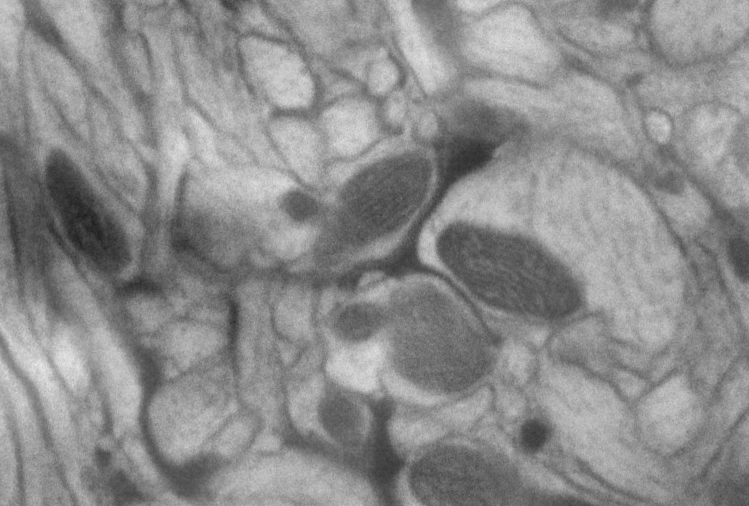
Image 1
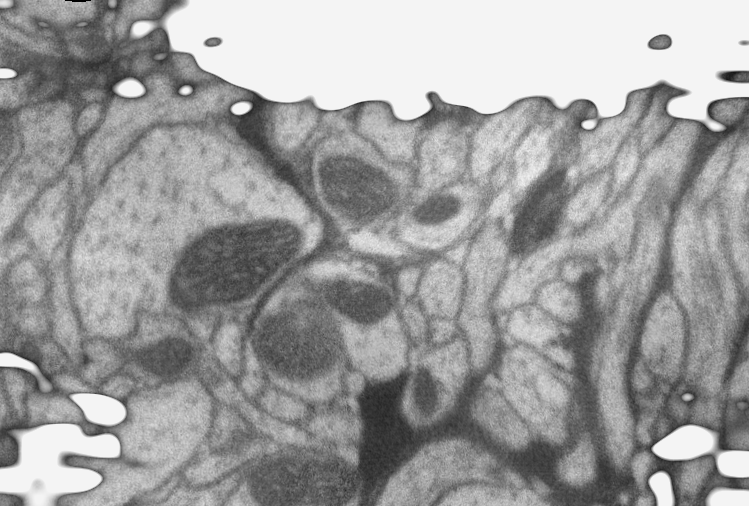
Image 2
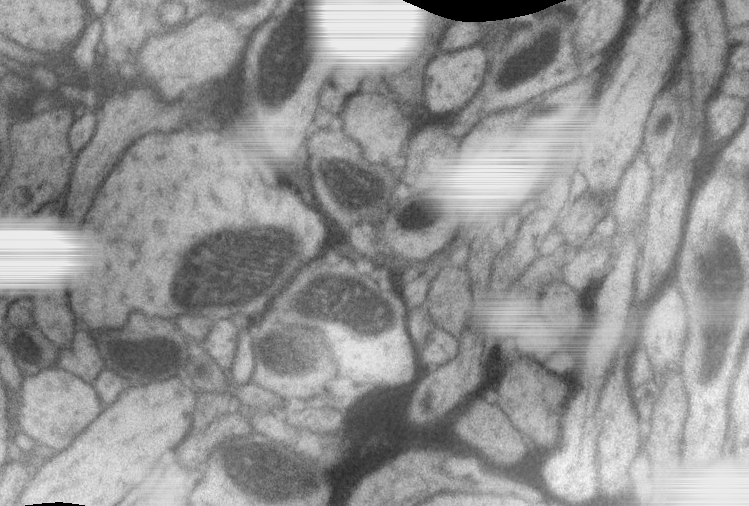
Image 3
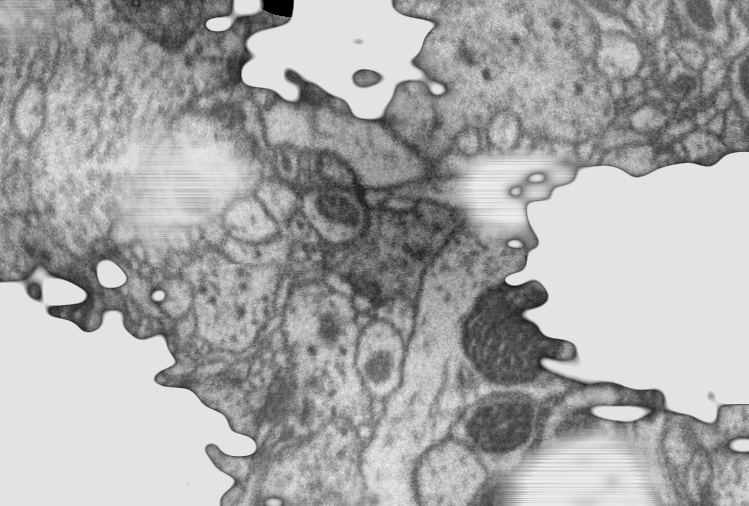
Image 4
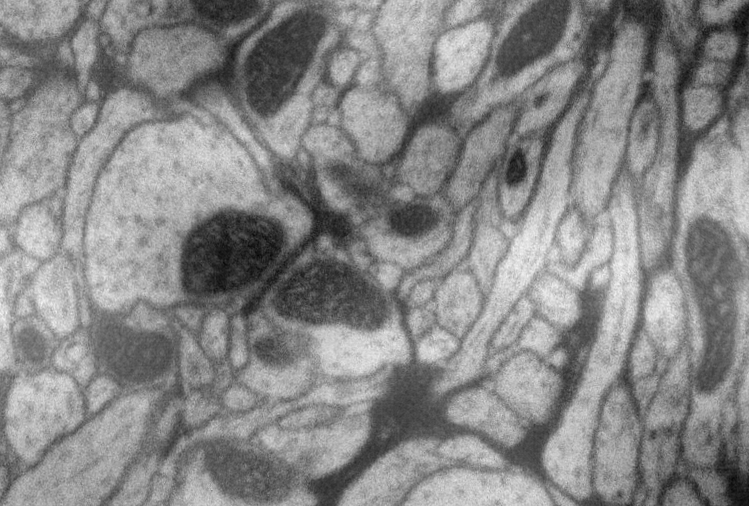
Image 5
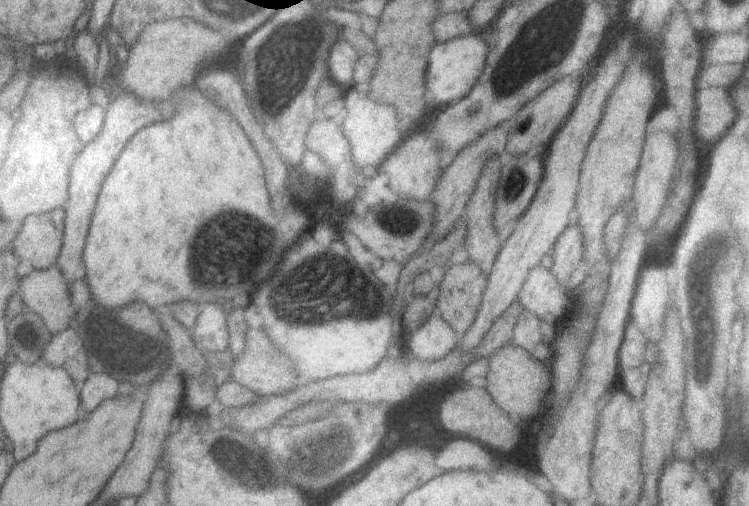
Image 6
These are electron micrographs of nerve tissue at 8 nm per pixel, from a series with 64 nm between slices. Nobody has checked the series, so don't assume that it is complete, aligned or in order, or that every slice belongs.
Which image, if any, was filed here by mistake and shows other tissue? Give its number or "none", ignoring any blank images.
4

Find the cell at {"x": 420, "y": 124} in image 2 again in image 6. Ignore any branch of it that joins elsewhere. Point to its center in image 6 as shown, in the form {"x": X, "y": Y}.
{"x": 372, "y": 130}

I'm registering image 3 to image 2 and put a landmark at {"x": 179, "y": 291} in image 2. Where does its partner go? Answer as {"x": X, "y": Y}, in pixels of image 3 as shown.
{"x": 178, "y": 298}

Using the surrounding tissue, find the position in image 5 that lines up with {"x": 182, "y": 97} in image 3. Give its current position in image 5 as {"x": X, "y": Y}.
{"x": 179, "y": 94}

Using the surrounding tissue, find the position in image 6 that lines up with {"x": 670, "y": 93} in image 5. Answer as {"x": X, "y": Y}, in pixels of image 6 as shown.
{"x": 688, "y": 98}

